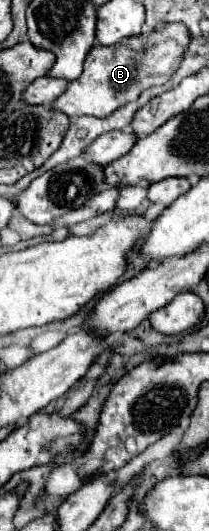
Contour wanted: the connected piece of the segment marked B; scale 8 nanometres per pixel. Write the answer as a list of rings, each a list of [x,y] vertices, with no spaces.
[[[177,22],[177,24],[165,24],[163,30],[153,32],[145,44],[141,44],[139,36],[125,38],[115,46],[95,44],[85,58],[83,74],[77,80],[69,82],[67,90],[49,108],[63,112],[69,118],[77,116],[103,118],[113,110],[117,110],[119,106],[137,100],[139,94],[149,86],[165,84],[171,78],[171,74],[179,68],[187,42],[189,42],[187,28],[183,28]]]

